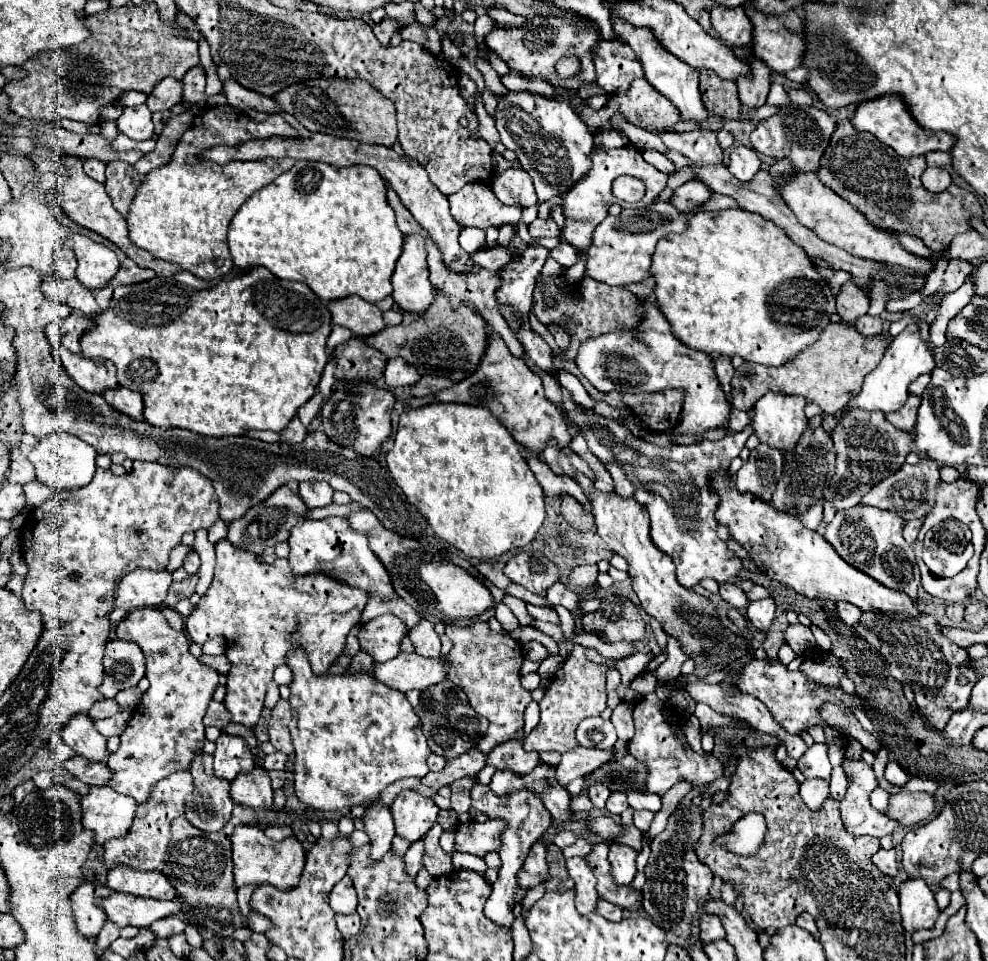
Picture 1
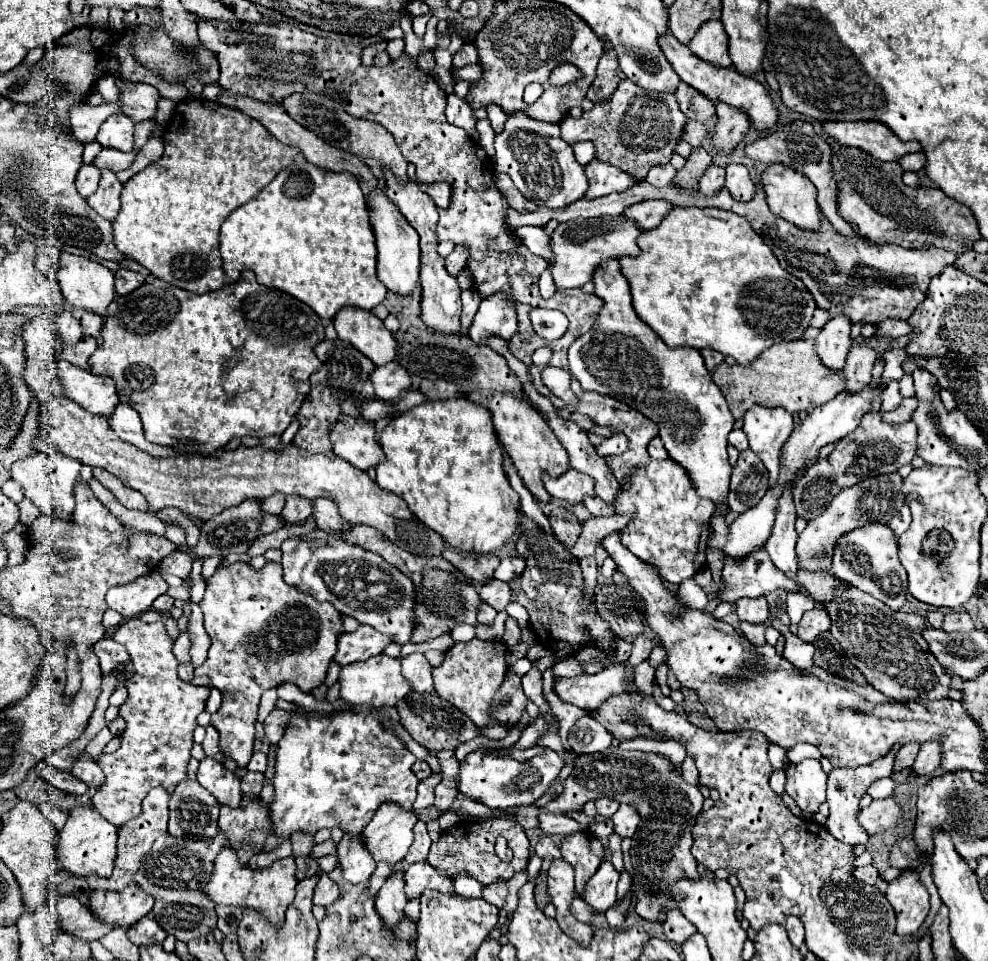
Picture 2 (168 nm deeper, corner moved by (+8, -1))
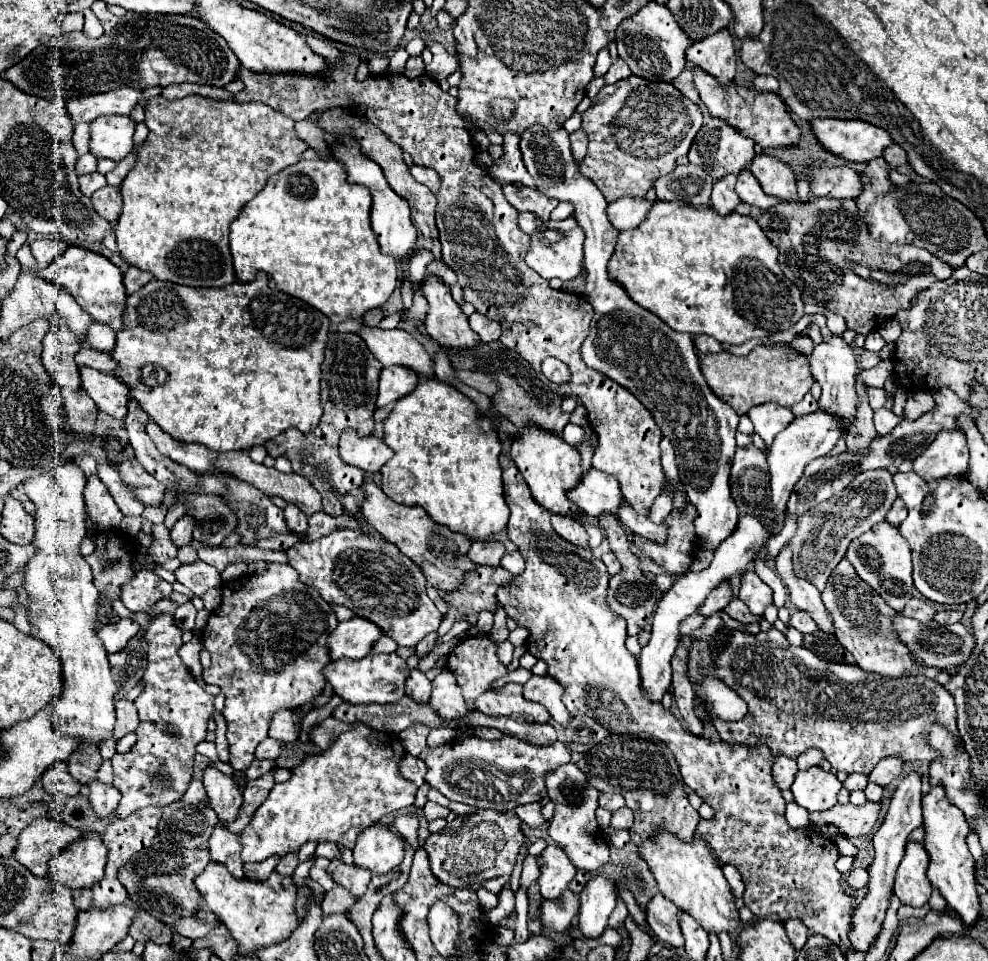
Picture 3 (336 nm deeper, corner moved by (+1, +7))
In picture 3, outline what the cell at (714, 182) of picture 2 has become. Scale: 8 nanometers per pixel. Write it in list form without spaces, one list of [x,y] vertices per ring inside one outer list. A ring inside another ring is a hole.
[[[724,176],[722,180],[718,180],[714,184],[714,190],[712,190],[712,208],[720,214],[720,216],[726,216],[730,212],[736,210],[736,206],[740,204],[740,198],[738,194],[734,192],[734,184],[736,184],[736,176]]]

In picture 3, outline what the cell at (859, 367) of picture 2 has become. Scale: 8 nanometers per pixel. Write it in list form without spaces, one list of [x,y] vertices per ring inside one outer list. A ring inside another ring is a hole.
[[[856,384],[856,390],[858,390],[858,398],[860,398],[860,404],[858,404],[858,416],[852,424],[852,428],[846,432],[846,444],[848,444],[848,452],[852,454],[866,454],[868,452],[868,446],[870,442],[874,440],[874,436],[878,434],[876,428],[874,428],[874,422],[872,422],[872,408],[868,406],[868,400],[866,400],[866,392],[864,392],[864,384]]]

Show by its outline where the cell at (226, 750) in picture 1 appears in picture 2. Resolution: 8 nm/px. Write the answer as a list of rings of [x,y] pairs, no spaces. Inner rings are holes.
[[[205,758],[199,764],[197,770],[197,780],[203,788],[207,788],[219,804],[227,806],[239,806],[243,794],[241,794],[241,780],[235,776],[235,772],[227,770],[219,760],[215,758]]]

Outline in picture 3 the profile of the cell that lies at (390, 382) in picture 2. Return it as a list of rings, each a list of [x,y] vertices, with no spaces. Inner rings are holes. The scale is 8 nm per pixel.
[[[404,366],[384,368],[380,374],[380,388],[376,398],[376,408],[382,408],[390,402],[396,402],[410,394],[418,384],[418,374]]]

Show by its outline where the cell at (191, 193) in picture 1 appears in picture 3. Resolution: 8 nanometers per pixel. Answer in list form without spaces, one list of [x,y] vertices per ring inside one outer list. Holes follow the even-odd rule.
[[[162,96],[146,100],[148,136],[138,152],[136,166],[122,180],[124,200],[116,224],[116,246],[122,260],[140,270],[152,272],[156,280],[168,280],[194,288],[222,288],[236,282],[228,250],[228,226],[240,210],[264,188],[272,174],[302,160],[306,144],[294,132],[294,120],[282,116],[262,102],[224,102],[202,96],[186,96],[168,102]]]

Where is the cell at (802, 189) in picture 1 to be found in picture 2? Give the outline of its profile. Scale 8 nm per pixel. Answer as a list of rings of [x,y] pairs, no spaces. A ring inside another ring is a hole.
[[[771,164],[761,176],[761,184],[763,184],[763,190],[767,194],[769,210],[775,216],[795,224],[797,228],[809,230],[809,232],[817,232],[821,228],[823,214],[821,214],[819,204],[815,202],[815,186],[803,174],[795,172],[793,168],[787,168],[783,164]]]

